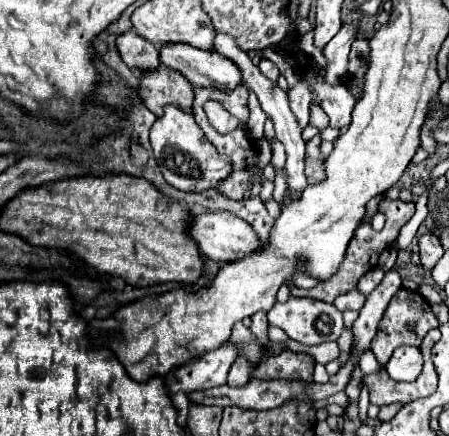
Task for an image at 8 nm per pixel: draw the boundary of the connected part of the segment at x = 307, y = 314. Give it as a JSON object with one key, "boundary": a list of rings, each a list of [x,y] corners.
{"boundary":[[[289,297],[285,303],[275,303],[271,311],[267,313],[269,325],[281,327],[289,339],[299,341],[303,345],[321,345],[327,341],[337,341],[339,333],[343,329],[343,315],[335,305],[315,301],[315,299],[295,299]]]}

